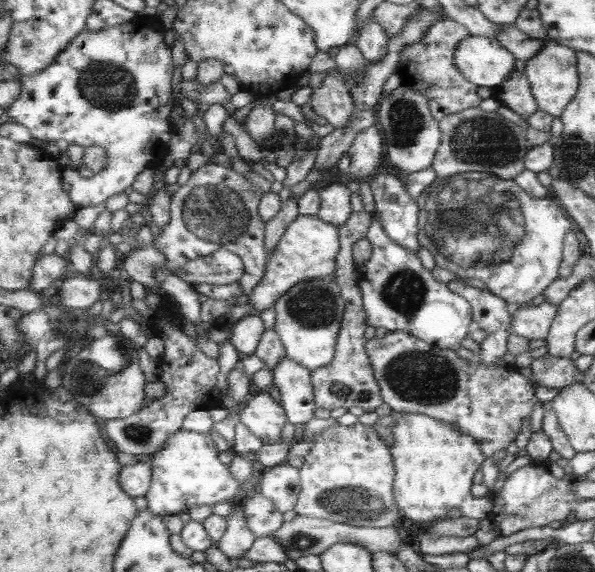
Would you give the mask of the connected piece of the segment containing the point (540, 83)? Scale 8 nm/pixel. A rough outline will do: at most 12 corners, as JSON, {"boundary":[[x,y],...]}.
{"boundary":[[547,38],[523,72],[553,117],[579,83],[577,54]]}

